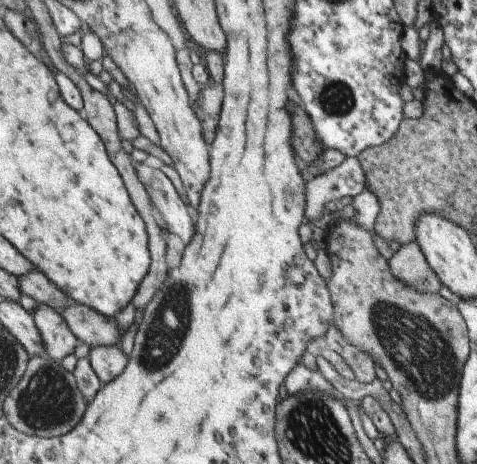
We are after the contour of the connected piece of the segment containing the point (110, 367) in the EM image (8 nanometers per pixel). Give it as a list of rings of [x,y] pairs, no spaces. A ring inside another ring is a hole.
[[[119,345],[91,347],[86,357],[95,376],[103,385],[117,378],[127,364],[127,358],[121,352]]]

